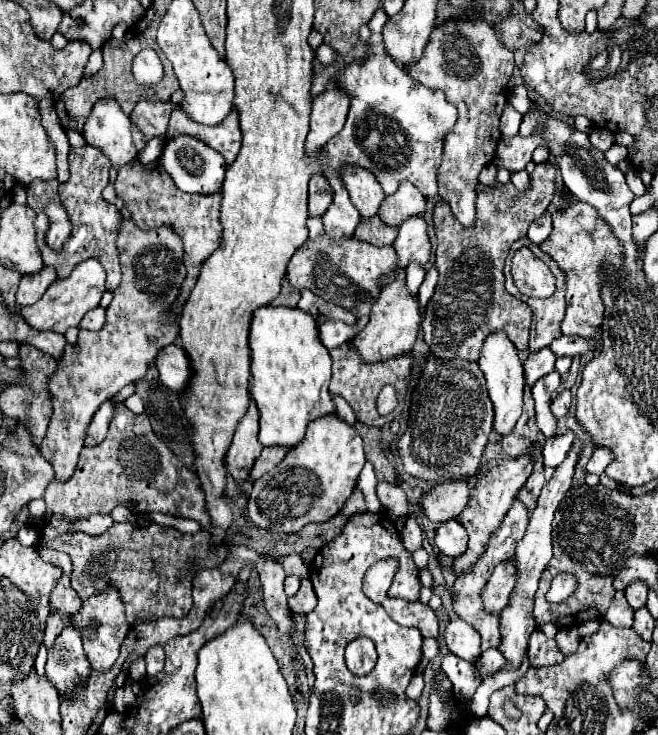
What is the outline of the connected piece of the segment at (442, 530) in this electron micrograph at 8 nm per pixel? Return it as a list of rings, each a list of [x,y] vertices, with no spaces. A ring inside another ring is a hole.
[[[451,519],[447,523],[439,523],[439,527],[435,531],[435,545],[447,557],[463,555],[465,547],[467,547],[467,531],[455,519]]]

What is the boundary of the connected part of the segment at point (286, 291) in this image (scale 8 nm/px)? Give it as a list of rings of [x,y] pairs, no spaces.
[[[285,277],[283,283],[281,283],[281,293],[279,293],[279,297],[275,297],[269,305],[271,305],[271,307],[277,307],[277,305],[297,307],[297,303],[299,303],[299,295],[301,295],[301,291],[299,291],[299,289],[293,289],[293,285],[289,283],[289,279]]]

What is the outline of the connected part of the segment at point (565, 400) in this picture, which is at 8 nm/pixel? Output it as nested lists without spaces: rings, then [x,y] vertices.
[[[561,391],[551,403],[551,411],[557,419],[565,417],[569,413],[569,407],[571,407],[571,391]]]

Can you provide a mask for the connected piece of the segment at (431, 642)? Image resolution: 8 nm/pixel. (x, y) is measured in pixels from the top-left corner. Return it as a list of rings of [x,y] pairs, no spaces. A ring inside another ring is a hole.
[[[425,638],[422,644],[422,653],[423,656],[428,659],[432,659],[437,656],[437,654],[440,653],[439,641],[433,638]]]

